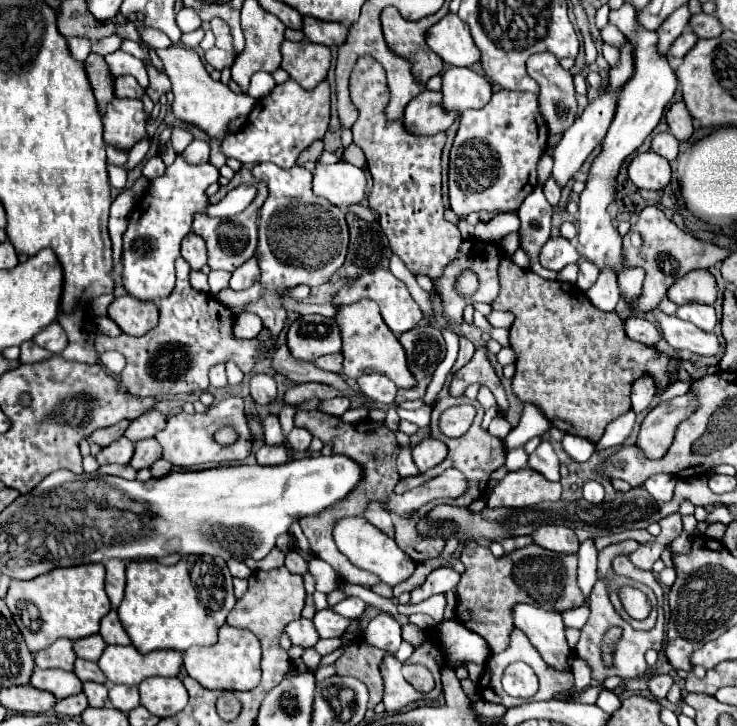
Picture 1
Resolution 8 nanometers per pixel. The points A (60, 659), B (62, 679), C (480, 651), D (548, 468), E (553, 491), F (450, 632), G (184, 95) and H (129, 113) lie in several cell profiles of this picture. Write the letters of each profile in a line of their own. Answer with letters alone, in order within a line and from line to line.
A
B
C F
D
E
G
H

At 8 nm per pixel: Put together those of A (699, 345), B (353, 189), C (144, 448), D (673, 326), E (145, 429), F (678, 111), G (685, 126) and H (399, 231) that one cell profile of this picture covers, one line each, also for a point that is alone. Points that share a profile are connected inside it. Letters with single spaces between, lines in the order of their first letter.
A D
B
C
E
F G
H

